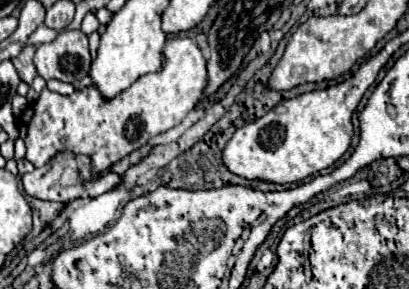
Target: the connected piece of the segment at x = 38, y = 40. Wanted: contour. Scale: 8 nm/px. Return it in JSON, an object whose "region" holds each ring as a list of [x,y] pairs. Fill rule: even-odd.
{"region":[[[42,24],[42,26],[38,26],[38,28],[30,34],[30,38],[28,38],[26,44],[38,46],[38,44],[44,44],[44,42],[52,42],[60,32],[62,32],[62,30],[54,30],[54,28],[48,28],[46,24]]]}

